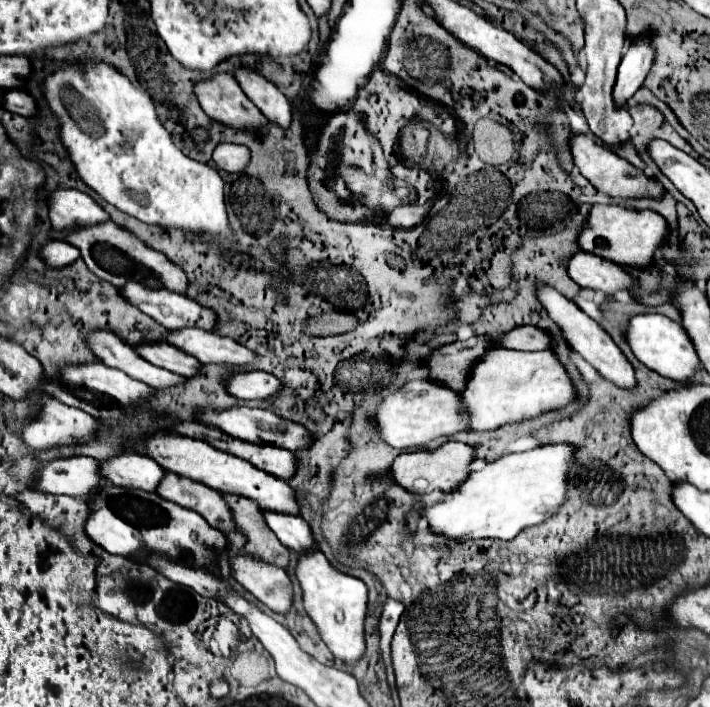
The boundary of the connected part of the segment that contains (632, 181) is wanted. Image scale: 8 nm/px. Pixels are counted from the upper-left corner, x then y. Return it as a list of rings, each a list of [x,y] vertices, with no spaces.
[[[573,134],[569,138],[569,148],[571,148],[571,154],[573,154],[573,164],[603,194],[621,196],[621,198],[661,198],[665,194],[665,190],[659,182],[653,182],[651,178],[647,178],[643,174],[637,176],[635,168],[627,160],[619,158],[615,152],[607,150],[605,146],[599,146],[593,136]]]

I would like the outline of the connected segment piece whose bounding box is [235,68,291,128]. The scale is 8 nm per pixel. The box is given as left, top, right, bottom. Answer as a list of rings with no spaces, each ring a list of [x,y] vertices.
[[[249,68],[235,70],[235,78],[245,92],[245,96],[273,122],[287,128],[291,122],[291,106],[285,94],[267,78]]]

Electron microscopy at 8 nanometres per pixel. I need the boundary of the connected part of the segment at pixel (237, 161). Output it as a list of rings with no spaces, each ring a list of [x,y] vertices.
[[[219,144],[213,150],[213,162],[217,170],[241,172],[249,164],[249,150],[241,144]]]

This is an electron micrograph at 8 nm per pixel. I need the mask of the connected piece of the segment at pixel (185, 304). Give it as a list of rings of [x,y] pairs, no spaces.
[[[133,280],[133,284],[125,284],[119,288],[119,294],[133,306],[137,306],[141,312],[145,312],[147,316],[151,316],[153,320],[157,320],[161,326],[165,326],[167,330],[177,330],[177,328],[205,328],[205,330],[215,330],[217,318],[215,312],[211,312],[205,306],[199,306],[197,302],[189,300],[183,294],[177,292],[169,292],[167,288],[147,288],[145,284],[141,284],[139,280]]]

